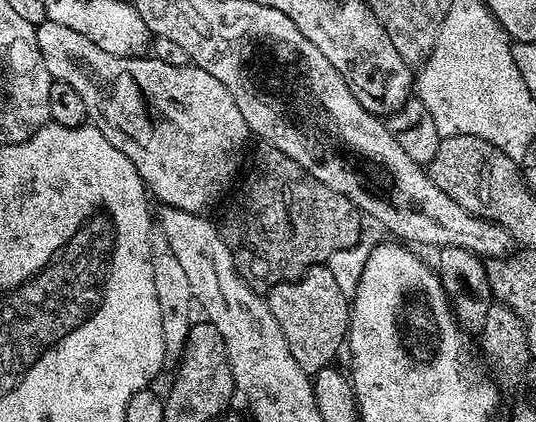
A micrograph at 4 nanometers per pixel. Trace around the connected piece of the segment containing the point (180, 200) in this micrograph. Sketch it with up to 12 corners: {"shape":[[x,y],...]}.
{"shape":[[36,28],[51,80],[163,205],[203,215],[249,130],[192,64]]}

